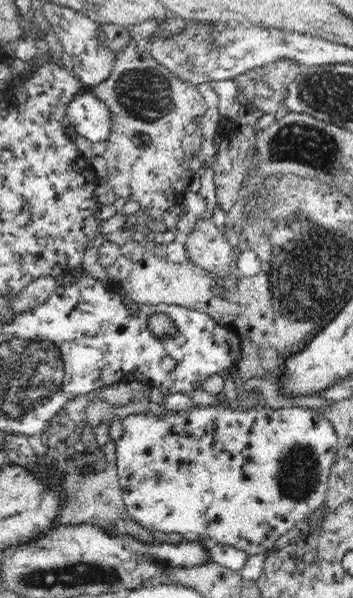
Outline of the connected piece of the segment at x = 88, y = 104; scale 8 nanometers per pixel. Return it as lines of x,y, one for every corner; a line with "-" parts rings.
90,91
75,96
67,104
66,118
69,124
73,126
74,131
80,136
80,141
85,147
94,142
106,142
110,136
111,110
105,102
98,100

